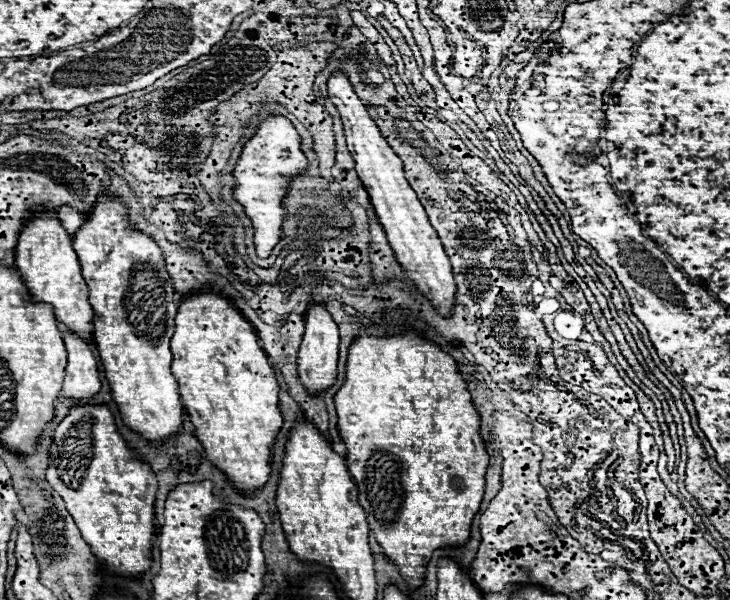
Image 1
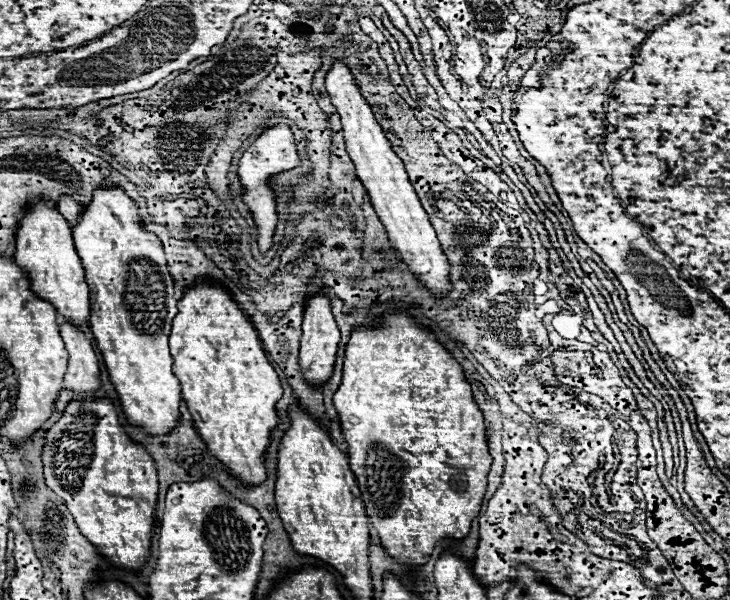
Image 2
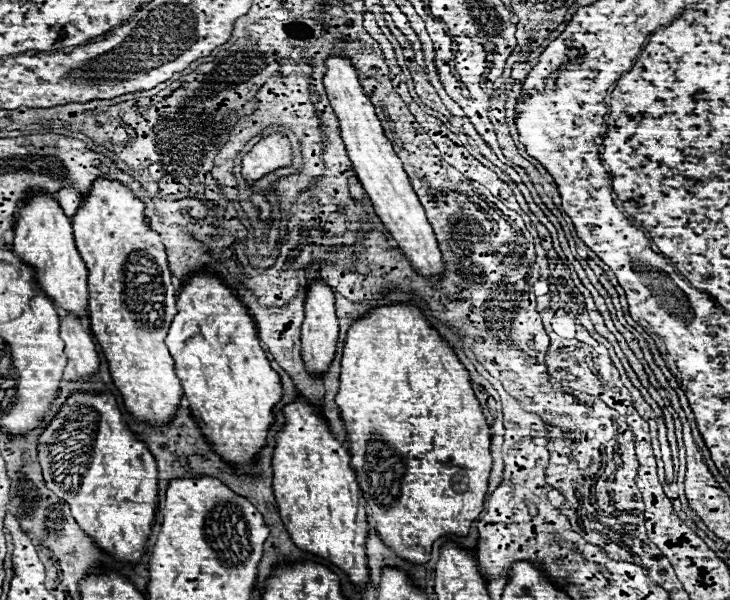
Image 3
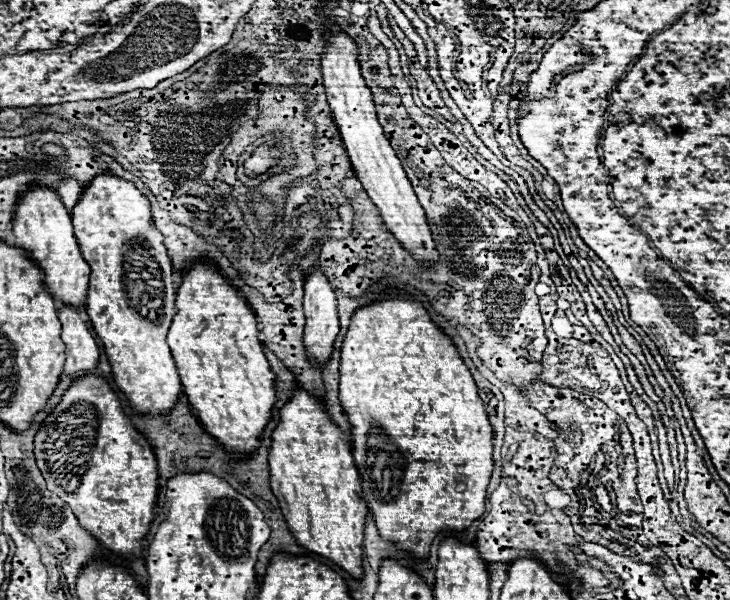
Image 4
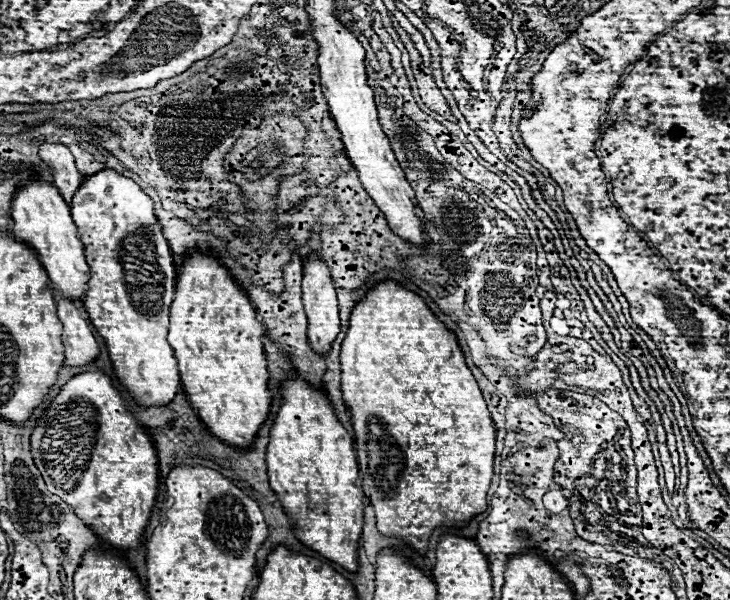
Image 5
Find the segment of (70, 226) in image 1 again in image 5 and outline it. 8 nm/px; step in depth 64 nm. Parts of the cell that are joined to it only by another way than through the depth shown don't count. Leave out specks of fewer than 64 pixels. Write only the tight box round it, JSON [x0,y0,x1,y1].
[40,144,84,204]

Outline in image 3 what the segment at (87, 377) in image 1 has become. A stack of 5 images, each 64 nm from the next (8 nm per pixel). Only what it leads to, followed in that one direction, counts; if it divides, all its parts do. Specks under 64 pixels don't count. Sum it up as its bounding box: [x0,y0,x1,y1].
[60,314,100,380]

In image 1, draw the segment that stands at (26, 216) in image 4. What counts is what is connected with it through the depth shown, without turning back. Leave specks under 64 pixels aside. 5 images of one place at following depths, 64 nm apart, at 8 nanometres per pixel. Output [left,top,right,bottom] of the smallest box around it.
[16,212,94,340]

